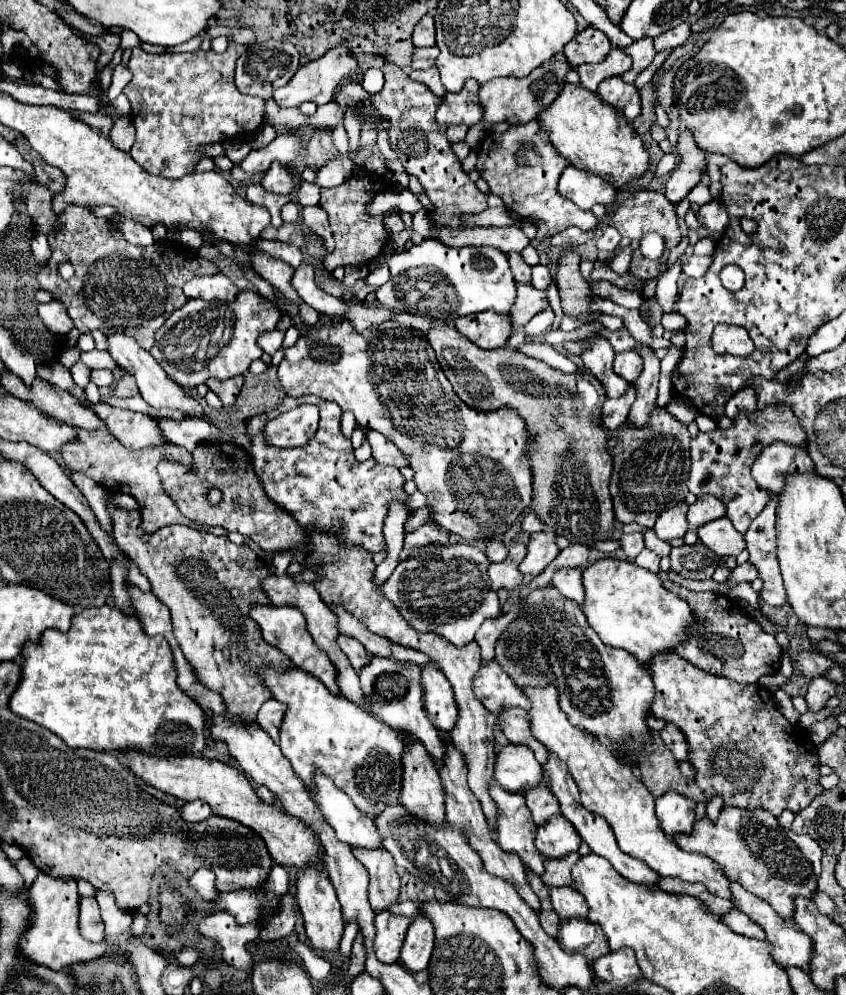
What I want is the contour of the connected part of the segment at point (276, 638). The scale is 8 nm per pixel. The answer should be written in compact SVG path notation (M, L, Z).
M253 605L251 607L251 619L257 621L257 625L261 627L263 639L269 645L277 647L281 653L285 653L291 659L291 663L295 667L305 669L307 673L311 673L313 677L317 677L319 681L323 681L323 685L331 693L339 695L339 689L335 685L335 667L331 665L327 653L315 645L313 637L309 635L309 631L305 627L305 617L301 615L299 609L295 609L291 605L283 605L283 607L275 607L275 605Z

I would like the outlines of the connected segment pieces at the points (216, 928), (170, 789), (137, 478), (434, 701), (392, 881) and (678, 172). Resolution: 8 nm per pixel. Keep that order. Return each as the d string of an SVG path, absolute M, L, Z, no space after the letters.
M221 911L215 915L209 915L199 925L199 933L211 939L217 939L217 943L223 947L223 957L229 965L235 965L243 969L247 975L251 975L251 953L245 949L249 941L255 941L259 937L259 923L247 923L237 925L235 919Z
M127 749L121 751L121 755L127 759L127 769L147 781L151 787L173 795L183 801L205 801L215 815L227 817L233 821L239 821L241 825L253 829L259 833L259 837L265 841L265 847L275 863L279 865L291 865L291 867L303 867L303 865L319 865L319 857L315 857L315 837L299 825L299 821L291 821L291 817L283 817L275 805L265 805L249 785L247 777L217 759L205 759L195 755L185 757L155 757L151 753L143 753L139 749Z
M75 429L75 431L77 431L77 441L71 445L63 445L63 449L61 449L67 467L85 473L87 477L91 477L93 481L103 485L107 491L121 491L121 493L133 495L141 507L143 529L147 533L155 533L167 525L182 524L191 527L192 522L182 517L179 509L175 507L173 499L163 491L161 479L157 475L157 463L161 461L161 457L171 457L171 459L179 461L181 457L191 457L191 453L187 449L183 449L175 443L169 443L169 445L161 445L161 447L129 451L129 449L121 447L119 441L115 441L115 437L107 429L95 429L95 431Z
M425 663L421 669L421 683L423 683L423 701L431 723L439 731L451 731L455 725L457 709L455 699L451 693L451 683L439 673L437 663Z
M355 847L353 855L367 867L371 885L369 885L369 901L375 911L381 911L397 901L399 895L399 875L395 869L395 861L387 849L363 849Z
M683 129L677 139L679 163L671 171L665 183L665 195L671 203L679 203L687 193L701 181L701 175L707 171L707 155L693 139L689 129Z

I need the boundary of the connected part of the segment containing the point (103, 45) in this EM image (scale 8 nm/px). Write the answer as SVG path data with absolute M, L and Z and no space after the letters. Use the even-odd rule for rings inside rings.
M105 33L105 35L97 35L97 37L95 35L81 35L81 37L85 37L87 41L93 41L101 49L99 59L97 59L97 77L99 77L99 73L111 63L113 53L119 47L121 37L119 35L113 35L113 33Z

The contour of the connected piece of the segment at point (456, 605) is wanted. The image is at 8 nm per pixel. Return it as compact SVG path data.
M425 545L419 557L401 561L395 567L391 577L381 585L381 593L419 633L437 633L449 643L463 647L473 641L483 621L503 615L499 597L487 577L489 563L491 561L477 545Z

